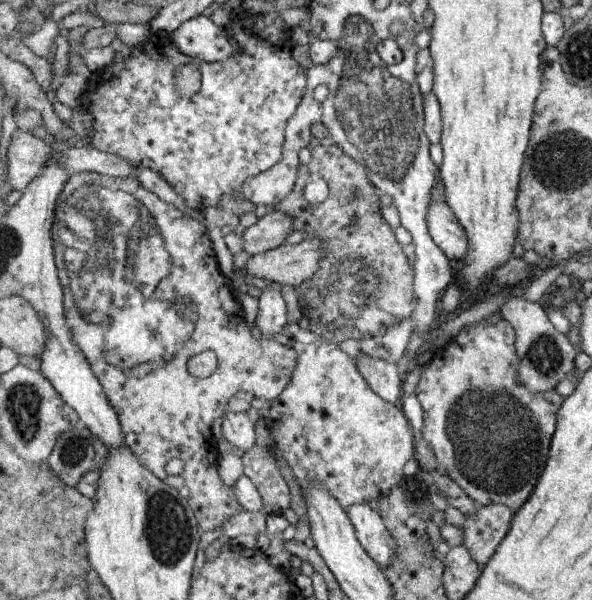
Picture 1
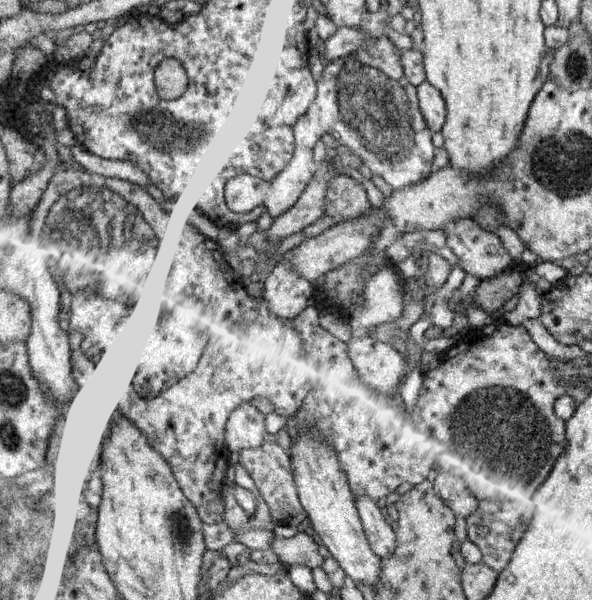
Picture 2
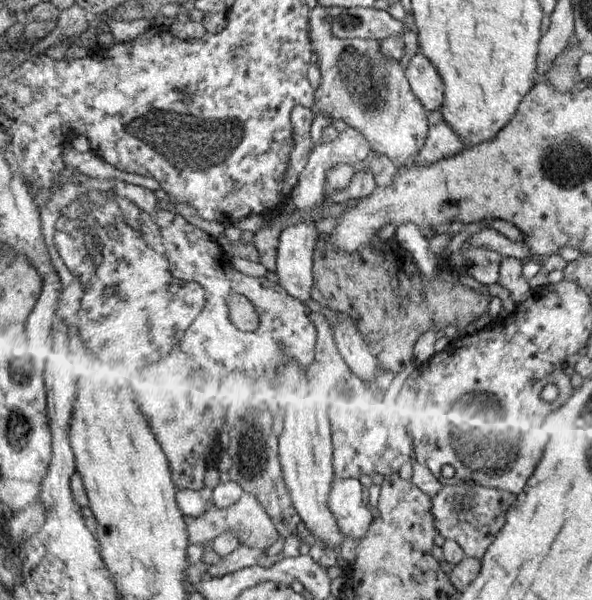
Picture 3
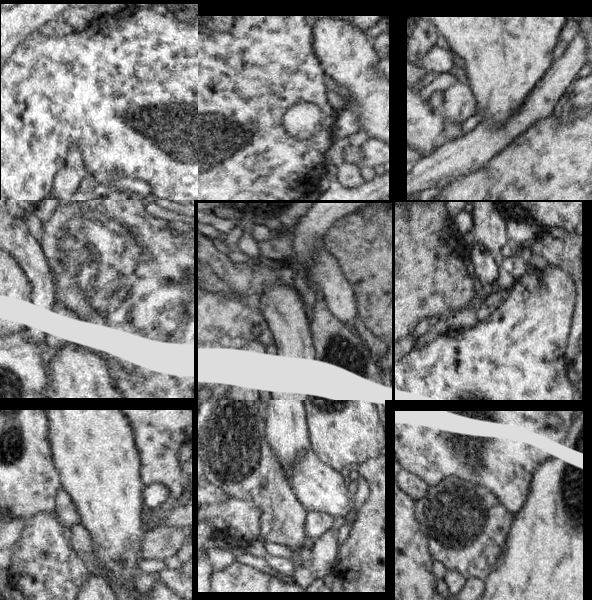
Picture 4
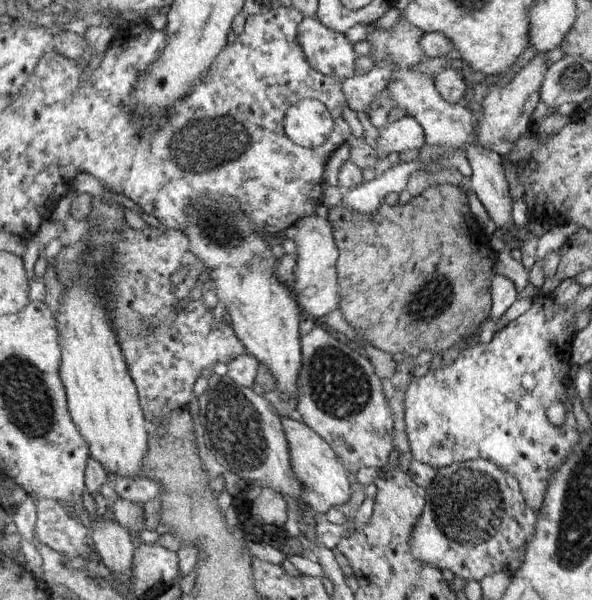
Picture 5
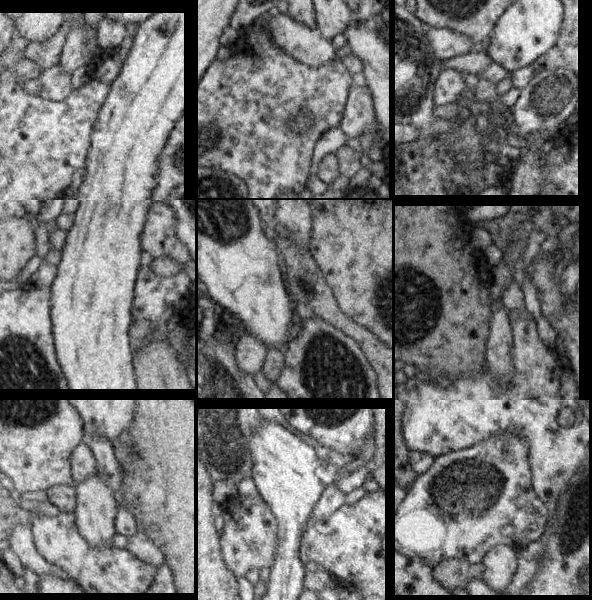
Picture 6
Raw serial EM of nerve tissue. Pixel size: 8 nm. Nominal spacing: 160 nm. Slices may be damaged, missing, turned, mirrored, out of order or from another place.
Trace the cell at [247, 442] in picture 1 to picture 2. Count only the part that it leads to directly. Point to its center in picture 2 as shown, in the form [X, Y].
[247, 429]

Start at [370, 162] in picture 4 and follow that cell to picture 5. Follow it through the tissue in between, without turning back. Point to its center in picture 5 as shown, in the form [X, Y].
[408, 134]

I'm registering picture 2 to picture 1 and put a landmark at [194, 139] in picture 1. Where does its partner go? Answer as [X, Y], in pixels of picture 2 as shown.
[178, 133]

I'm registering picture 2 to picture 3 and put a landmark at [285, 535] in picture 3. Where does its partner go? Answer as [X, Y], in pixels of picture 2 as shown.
[293, 532]

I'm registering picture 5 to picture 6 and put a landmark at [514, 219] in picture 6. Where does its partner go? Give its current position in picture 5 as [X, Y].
[531, 208]

